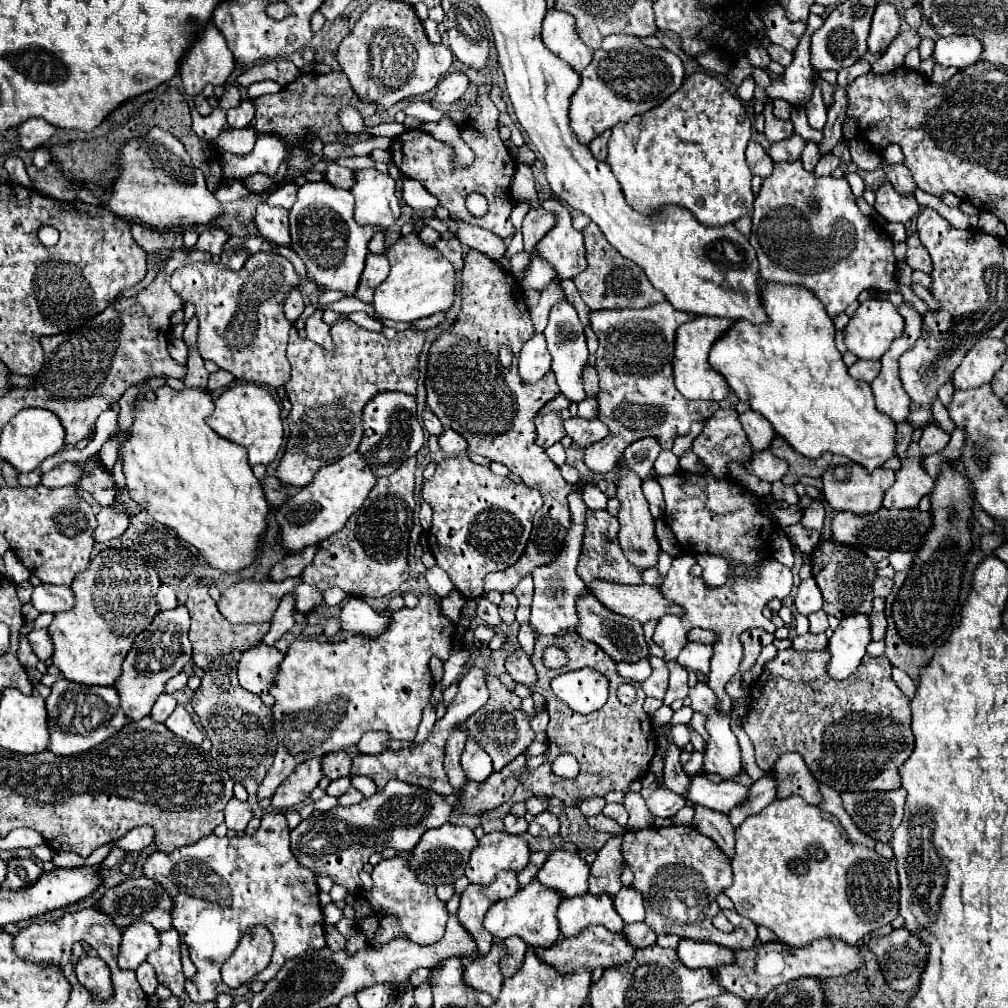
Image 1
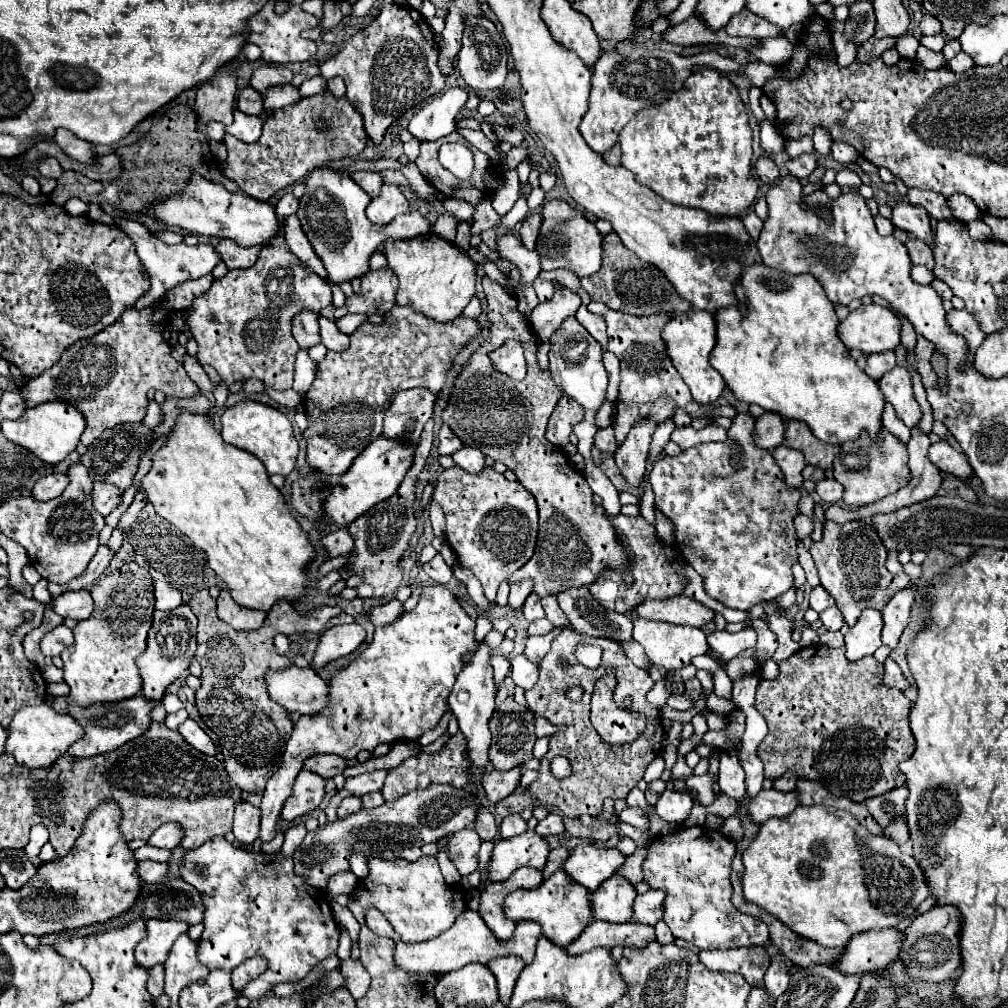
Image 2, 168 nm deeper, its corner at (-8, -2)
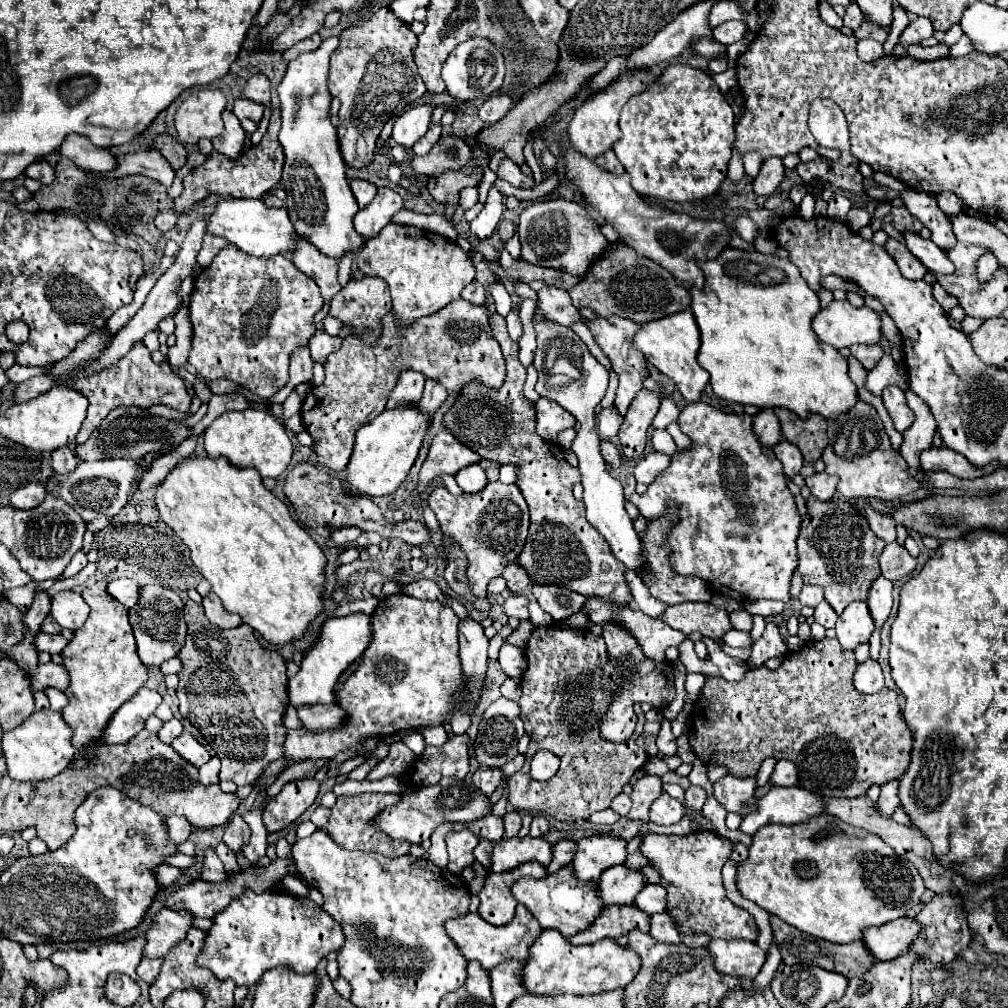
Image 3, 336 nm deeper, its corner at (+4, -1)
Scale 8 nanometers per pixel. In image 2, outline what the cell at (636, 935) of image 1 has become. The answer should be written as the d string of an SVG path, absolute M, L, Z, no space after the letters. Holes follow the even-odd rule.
M662 920L654 928L656 928L656 942L660 942L660 944L672 944L674 942L674 936L672 936L670 928Z

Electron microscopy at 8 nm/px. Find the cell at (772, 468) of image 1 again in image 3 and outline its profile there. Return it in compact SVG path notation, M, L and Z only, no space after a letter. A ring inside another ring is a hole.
M782 439L782 441L774 447L774 453L776 453L776 457L782 461L782 465L784 465L784 475L786 475L786 477L792 479L794 475L800 473L804 459L802 459L802 453L798 451L798 447L794 447L790 441L784 441L784 439Z

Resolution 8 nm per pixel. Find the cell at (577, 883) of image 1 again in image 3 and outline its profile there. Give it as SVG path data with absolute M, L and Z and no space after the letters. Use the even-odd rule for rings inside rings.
M590 835L578 841L574 873L582 881L598 881L602 871L626 861L626 841L612 835Z

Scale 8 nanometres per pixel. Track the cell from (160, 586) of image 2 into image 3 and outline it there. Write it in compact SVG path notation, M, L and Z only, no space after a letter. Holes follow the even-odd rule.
M114 579L114 581L110 581L106 585L108 595L112 599L120 601L128 609L132 609L136 605L136 601L138 601L138 589L140 589L140 585L130 581L130 579Z

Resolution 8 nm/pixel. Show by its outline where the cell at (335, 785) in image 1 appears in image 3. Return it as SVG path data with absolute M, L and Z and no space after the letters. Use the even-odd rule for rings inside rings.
M398 741L394 745L390 745L388 757L384 761L380 761L368 773L368 779L376 781L376 779L382 779L382 777L388 777L388 775L402 775L412 767L414 761L416 761L416 755L402 741Z

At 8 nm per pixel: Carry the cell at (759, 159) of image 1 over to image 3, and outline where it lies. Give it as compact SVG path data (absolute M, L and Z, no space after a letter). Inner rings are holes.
M772 157L772 159L768 159L768 161L762 163L760 173L754 179L752 187L754 187L754 193L756 195L768 197L768 195L772 195L780 187L782 181L784 181L784 165L782 165L782 159Z

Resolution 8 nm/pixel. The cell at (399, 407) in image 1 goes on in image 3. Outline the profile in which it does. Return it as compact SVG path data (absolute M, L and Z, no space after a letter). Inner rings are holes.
M406 369L398 375L396 387L394 391L388 395L388 403L386 409L390 407L398 407L402 403L418 403L418 399L422 397L422 389L424 389L424 381L426 377L414 369Z

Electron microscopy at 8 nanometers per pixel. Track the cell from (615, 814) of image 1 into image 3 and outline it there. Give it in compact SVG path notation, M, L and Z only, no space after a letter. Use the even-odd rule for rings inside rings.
M644 777L634 783L634 791L630 795L632 799L632 809L628 813L628 819L642 819L648 821L648 811L654 799L662 793L662 781L660 777Z

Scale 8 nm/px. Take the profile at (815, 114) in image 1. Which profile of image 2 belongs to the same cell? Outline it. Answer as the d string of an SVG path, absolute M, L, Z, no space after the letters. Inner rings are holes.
M816 126L814 128L814 134L812 134L812 140L814 140L814 148L820 156L828 156L830 154L830 146L832 146L832 138L830 138L830 132L822 126Z

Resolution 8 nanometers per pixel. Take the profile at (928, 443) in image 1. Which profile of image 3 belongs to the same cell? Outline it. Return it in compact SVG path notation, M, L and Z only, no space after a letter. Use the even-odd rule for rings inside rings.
M930 447L922 451L920 455L920 469L922 471L946 471L960 479L976 479L976 477L996 471L998 467L974 467L968 459L964 459L964 455L958 455L956 451L948 447L940 447L940 449Z

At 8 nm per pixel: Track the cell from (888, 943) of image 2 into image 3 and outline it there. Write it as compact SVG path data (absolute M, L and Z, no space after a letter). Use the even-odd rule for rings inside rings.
M902 917L880 927L870 927L864 931L864 943L878 961L890 961L904 955L916 935L920 933L920 923L910 917Z

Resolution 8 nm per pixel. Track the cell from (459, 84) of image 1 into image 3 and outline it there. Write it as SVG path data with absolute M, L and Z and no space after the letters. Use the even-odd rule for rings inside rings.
M418 105L418 107L410 107L408 111L404 111L394 123L392 139L398 145L410 149L428 131L432 111L434 111L434 105Z

